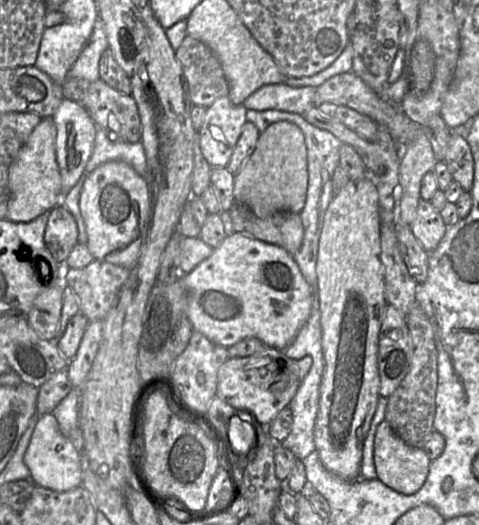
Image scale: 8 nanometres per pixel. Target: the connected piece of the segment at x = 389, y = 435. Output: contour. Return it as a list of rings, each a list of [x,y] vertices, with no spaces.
[[[386,420],[379,424],[374,442],[374,464],[377,479],[382,483],[398,493],[412,495],[425,483],[430,463],[431,460],[422,448],[408,445]]]

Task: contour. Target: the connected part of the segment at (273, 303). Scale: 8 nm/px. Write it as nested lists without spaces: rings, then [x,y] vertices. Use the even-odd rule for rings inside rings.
[[[236,232],[231,236],[226,236],[219,246],[213,249],[212,254],[207,259],[202,261],[190,273],[183,275],[183,283],[188,294],[187,315],[193,330],[203,334],[211,342],[225,348],[228,348],[246,338],[258,338],[266,346],[275,347],[283,351],[292,343],[300,329],[308,320],[314,298],[312,287],[303,277],[294,257],[284,248]]]

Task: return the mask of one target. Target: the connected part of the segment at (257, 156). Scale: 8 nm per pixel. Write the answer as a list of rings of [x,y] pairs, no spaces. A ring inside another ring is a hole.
[[[278,121],[260,133],[256,147],[234,177],[235,202],[247,206],[259,218],[276,212],[300,213],[308,186],[307,148],[301,129],[289,121]]]

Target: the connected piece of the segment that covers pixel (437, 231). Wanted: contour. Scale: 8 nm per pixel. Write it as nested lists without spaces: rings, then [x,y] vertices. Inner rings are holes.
[[[421,199],[416,210],[416,217],[410,225],[415,238],[427,252],[432,252],[447,231],[441,215],[429,201]]]

